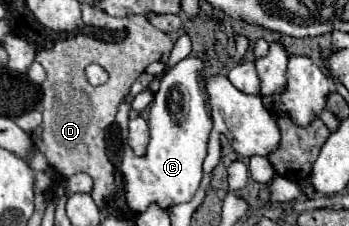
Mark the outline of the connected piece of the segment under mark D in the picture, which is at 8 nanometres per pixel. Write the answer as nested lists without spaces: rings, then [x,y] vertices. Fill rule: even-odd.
[[[145,16],[107,18],[115,28],[125,28],[127,38],[119,42],[103,42],[91,36],[77,34],[57,42],[51,50],[37,52],[35,60],[45,68],[47,80],[43,82],[43,124],[31,132],[35,146],[43,152],[49,166],[61,172],[65,178],[87,172],[93,178],[93,200],[103,208],[105,198],[117,190],[115,168],[105,154],[105,134],[115,122],[119,104],[129,94],[131,84],[151,62],[169,54],[173,40],[169,34],[157,30]],[[101,64],[109,72],[109,80],[103,86],[89,86],[85,78],[85,66]]]

